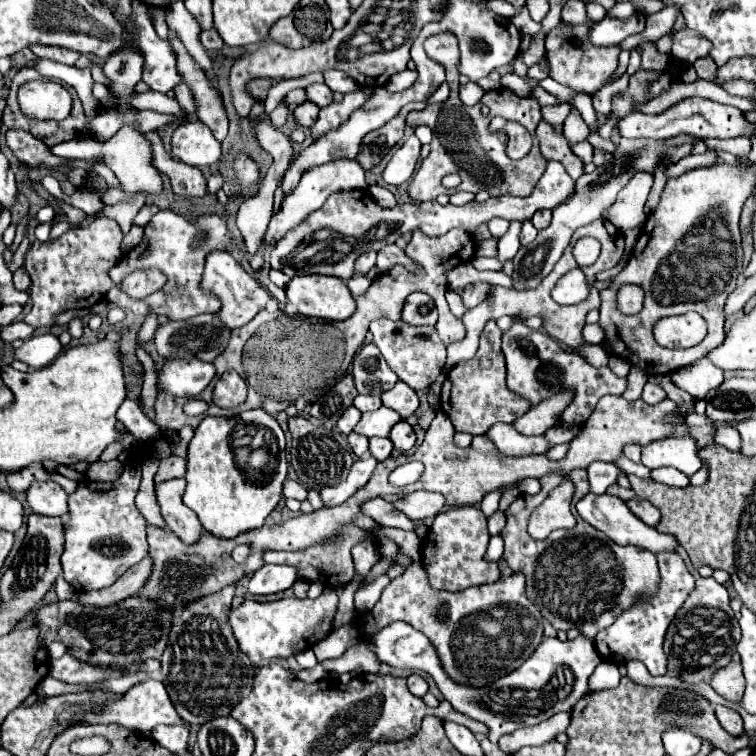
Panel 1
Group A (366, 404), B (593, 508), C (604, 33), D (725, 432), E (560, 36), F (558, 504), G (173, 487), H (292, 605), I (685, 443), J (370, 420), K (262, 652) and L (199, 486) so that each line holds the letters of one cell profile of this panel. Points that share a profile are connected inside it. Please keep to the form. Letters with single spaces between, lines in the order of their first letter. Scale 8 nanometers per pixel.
A
B
C
D
E
F
G
H K
I
J
L

